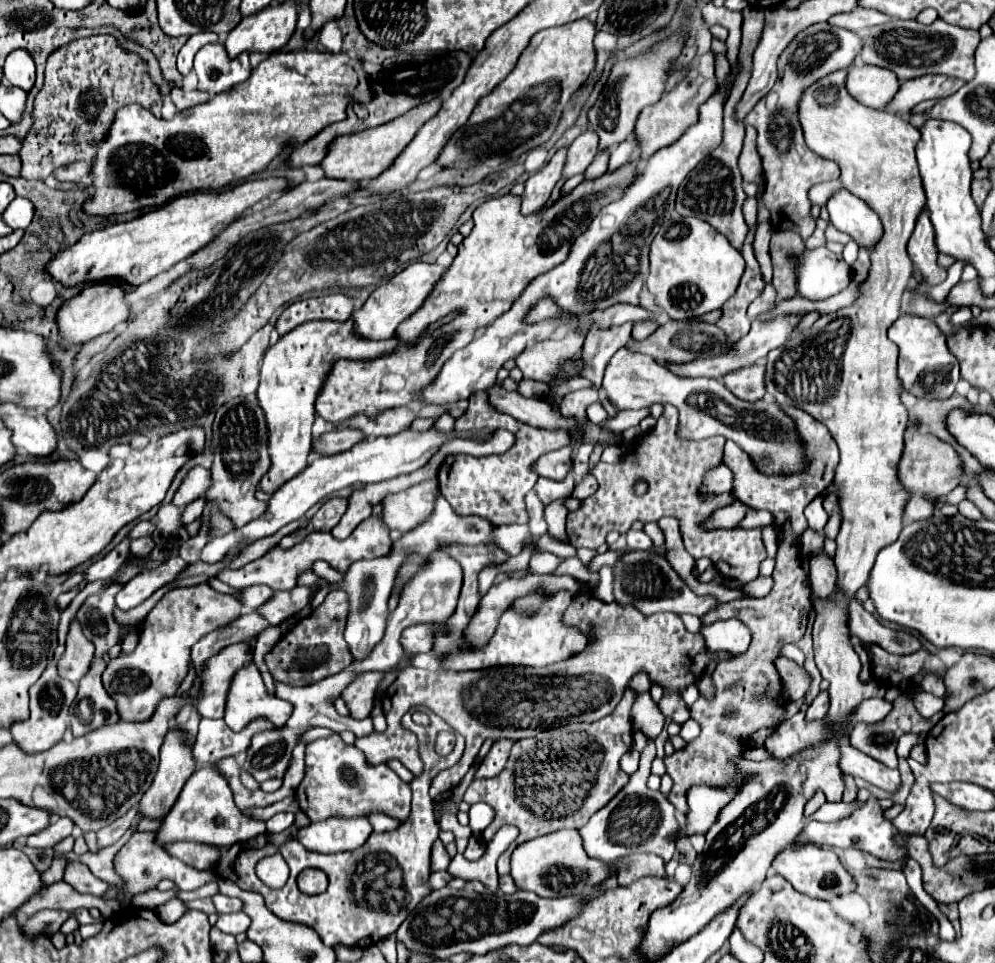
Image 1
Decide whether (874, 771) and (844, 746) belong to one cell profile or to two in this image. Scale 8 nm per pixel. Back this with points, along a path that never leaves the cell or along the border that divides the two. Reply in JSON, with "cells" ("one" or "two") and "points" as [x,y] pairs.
{"cells":"one","points":[[859,762]]}

